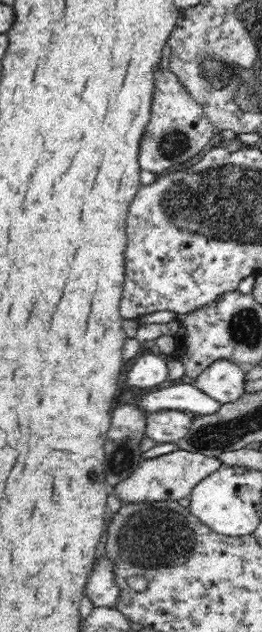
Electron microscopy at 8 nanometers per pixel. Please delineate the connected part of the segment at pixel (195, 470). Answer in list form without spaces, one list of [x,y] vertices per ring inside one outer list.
[[[176,450],[155,458],[143,459],[136,470],[110,490],[122,504],[158,503],[190,499],[192,490],[200,480],[210,476],[222,466],[218,456],[206,456],[200,452]]]

